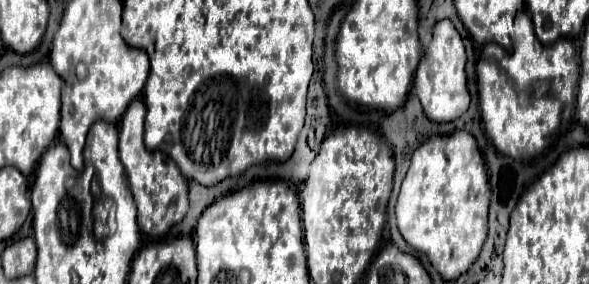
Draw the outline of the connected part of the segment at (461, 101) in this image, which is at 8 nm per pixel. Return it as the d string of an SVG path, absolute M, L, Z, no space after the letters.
M441 19L433 25L431 41L423 47L423 57L415 73L415 93L421 99L423 111L431 121L453 121L461 117L469 107L467 91L467 53L463 39L449 19Z

